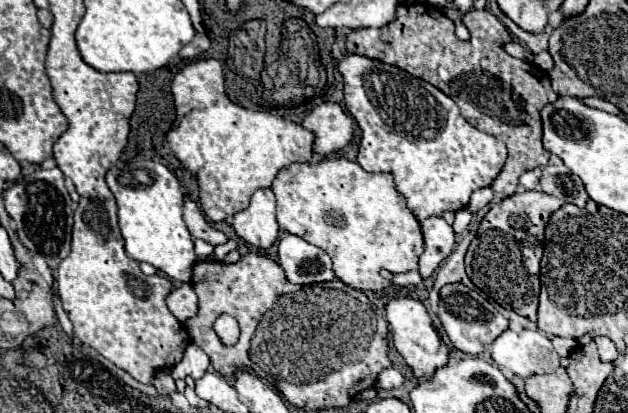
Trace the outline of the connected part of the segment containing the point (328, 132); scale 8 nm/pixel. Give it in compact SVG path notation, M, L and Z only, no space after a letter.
M324 102L316 106L306 120L302 120L302 126L314 134L314 152L320 156L330 156L352 140L354 120L342 106Z

